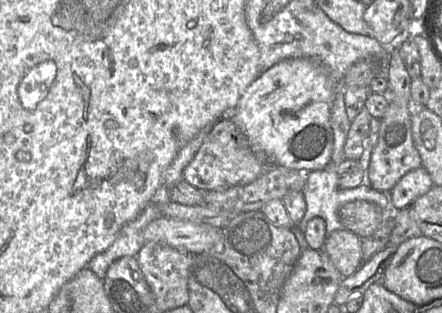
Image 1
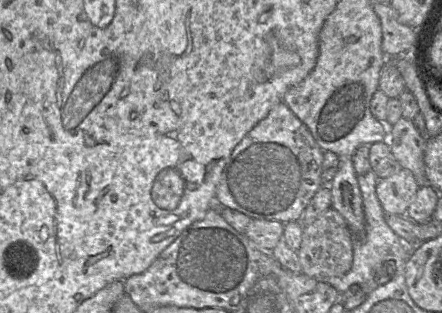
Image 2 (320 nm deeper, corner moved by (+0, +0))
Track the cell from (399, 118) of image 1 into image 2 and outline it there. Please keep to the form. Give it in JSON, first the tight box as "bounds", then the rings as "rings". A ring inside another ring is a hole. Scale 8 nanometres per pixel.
{"bounds":[376,168,418,216],"rings":[[[402,168],[398,173],[378,180],[376,196],[386,214],[403,216],[415,199],[418,188],[413,174]]]}

